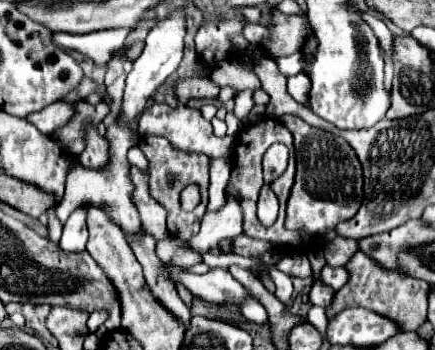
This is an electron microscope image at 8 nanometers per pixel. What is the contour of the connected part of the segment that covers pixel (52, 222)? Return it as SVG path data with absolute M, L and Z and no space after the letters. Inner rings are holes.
M51 207L51 209L47 211L47 215L49 215L49 235L47 235L47 239L49 239L51 243L57 243L59 237L61 237L61 223L57 221L53 209L55 209L55 207Z

